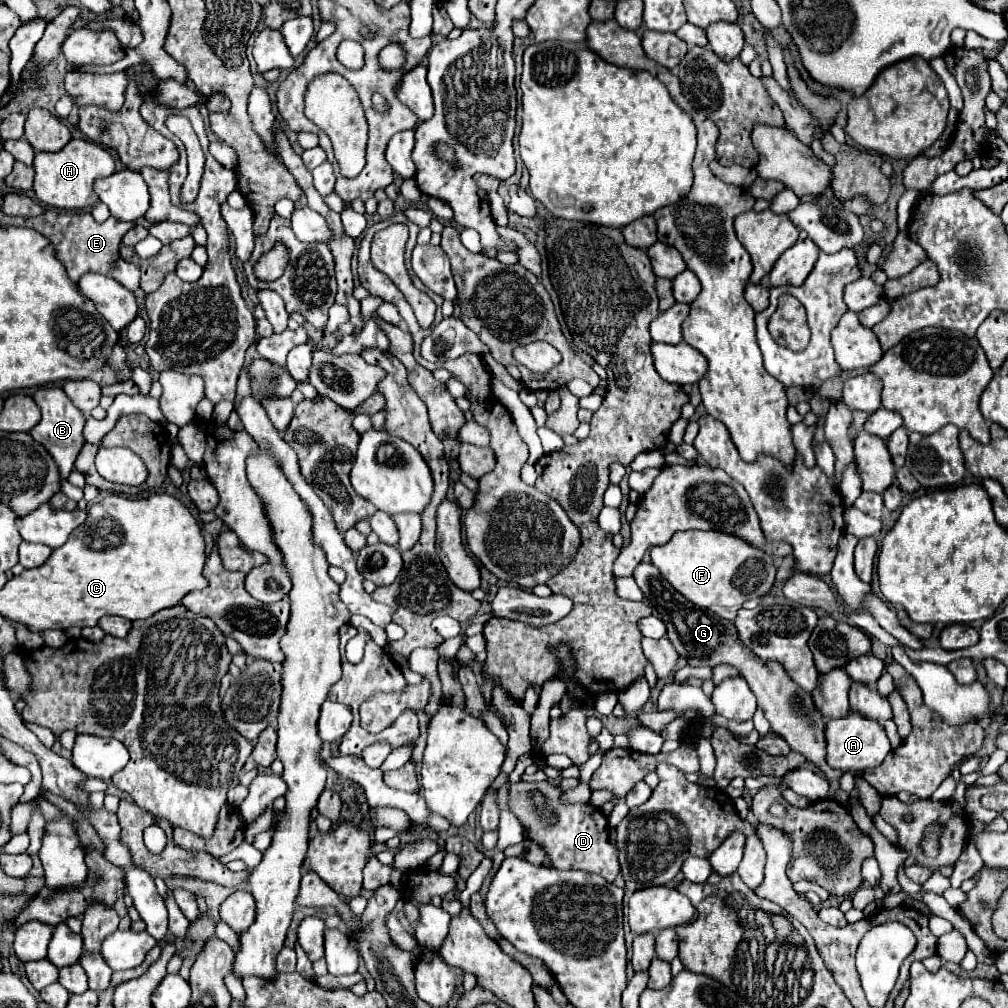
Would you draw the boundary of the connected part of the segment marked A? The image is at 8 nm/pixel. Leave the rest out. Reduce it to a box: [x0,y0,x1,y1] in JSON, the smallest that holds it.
[825,713,891,771]

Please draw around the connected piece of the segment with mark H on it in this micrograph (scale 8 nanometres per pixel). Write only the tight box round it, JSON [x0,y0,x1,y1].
[33,139,115,211]

